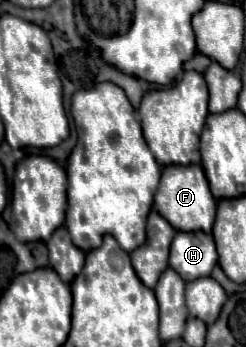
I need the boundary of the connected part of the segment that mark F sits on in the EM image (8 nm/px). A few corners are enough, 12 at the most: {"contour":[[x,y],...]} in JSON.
{"contour":[[164,166],[154,206],[176,230],[212,232],[202,166]]}

